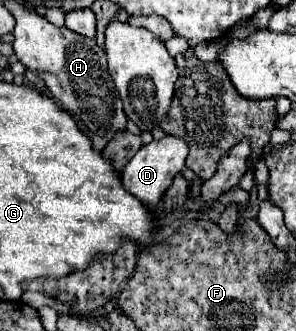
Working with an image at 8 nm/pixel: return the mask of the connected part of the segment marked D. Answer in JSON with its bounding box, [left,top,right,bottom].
[122,136,188,212]

